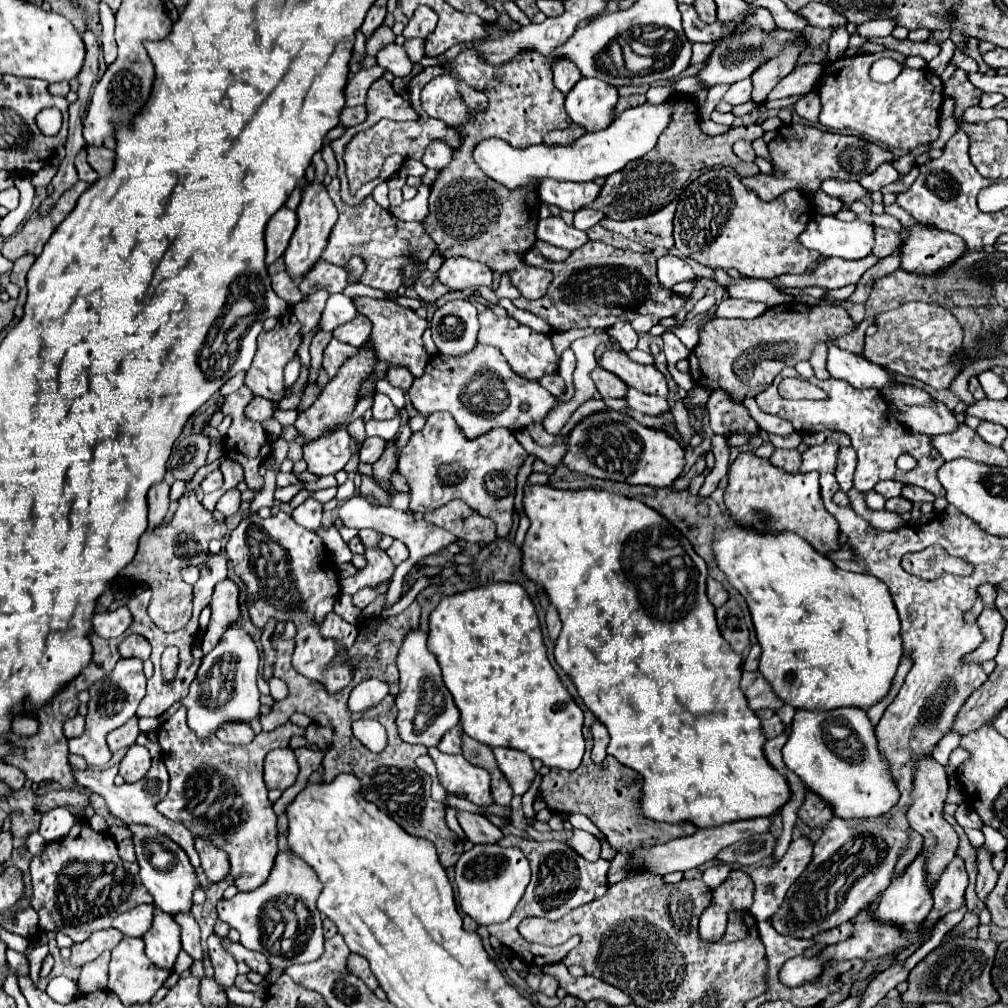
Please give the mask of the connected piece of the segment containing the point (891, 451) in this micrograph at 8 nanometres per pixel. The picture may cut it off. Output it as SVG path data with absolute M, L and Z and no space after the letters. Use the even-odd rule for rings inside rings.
M786 368L782 370L774 384L756 396L758 406L768 412L768 414L776 414L784 420L790 420L794 424L794 428L800 432L820 432L820 430L840 430L844 434L850 436L852 446L856 450L858 456L858 464L856 464L856 472L854 472L854 488L860 492L868 492L874 488L876 482L880 480L904 480L904 484L914 484L920 486L928 492L932 492L934 496L944 496L944 488L938 482L938 468L944 464L940 452L932 446L932 438L920 432L914 432L910 428L906 428L902 422L896 422L896 416L892 414L892 410L888 408L884 396L878 390L856 390L854 386L846 384L844 380L818 380L818 378L810 378L812 384L816 384L818 388L822 388L824 392L830 394L830 400L818 402L818 400L784 400L778 394L778 384L786 378L786 376L796 376L794 368ZM900 454L912 454L920 466L904 472L896 468L896 458Z

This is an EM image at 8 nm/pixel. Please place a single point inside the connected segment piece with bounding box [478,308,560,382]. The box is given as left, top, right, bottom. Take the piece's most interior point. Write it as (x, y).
(531, 355)

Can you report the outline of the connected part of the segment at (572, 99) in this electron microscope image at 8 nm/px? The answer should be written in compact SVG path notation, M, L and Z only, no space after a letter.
M582 78L570 96L566 96L566 112L574 124L586 132L598 132L614 122L618 88L604 80Z

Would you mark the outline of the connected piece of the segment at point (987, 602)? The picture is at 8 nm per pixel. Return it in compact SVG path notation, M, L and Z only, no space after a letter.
M980 584L980 586L978 586L978 592L980 592L982 598L984 598L984 606L994 606L996 588L994 588L992 584Z

